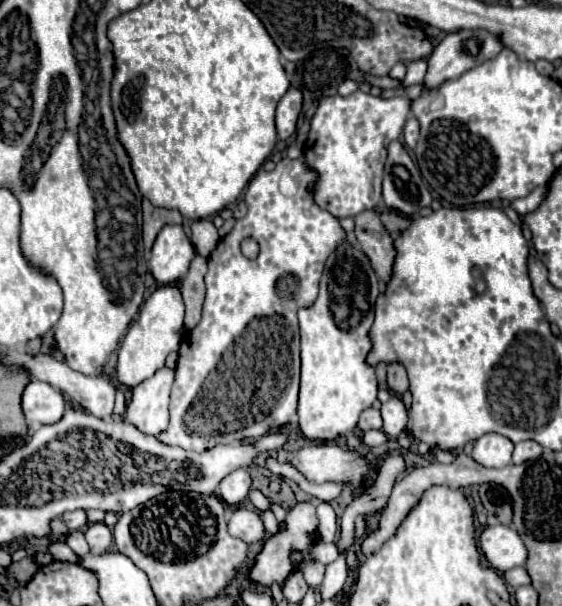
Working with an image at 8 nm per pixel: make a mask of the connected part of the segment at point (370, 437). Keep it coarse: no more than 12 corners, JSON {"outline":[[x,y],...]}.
{"outline":[[370,430],[361,435],[362,442],[376,447],[389,441],[380,430]]}

